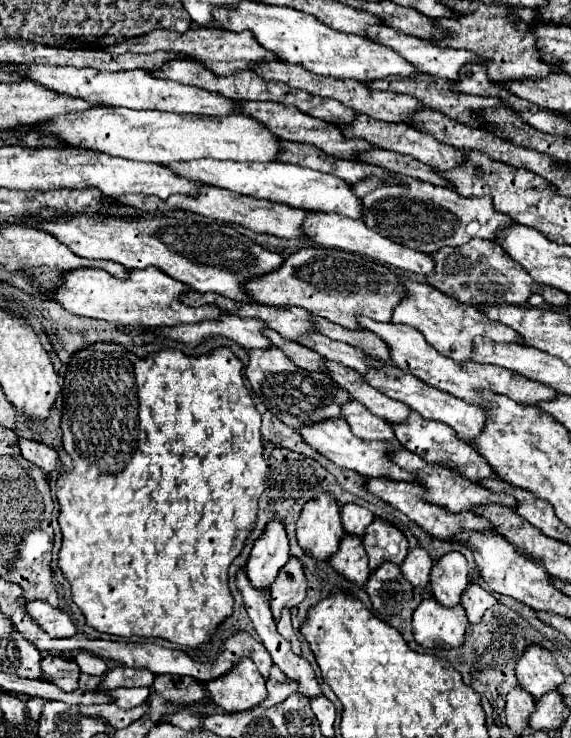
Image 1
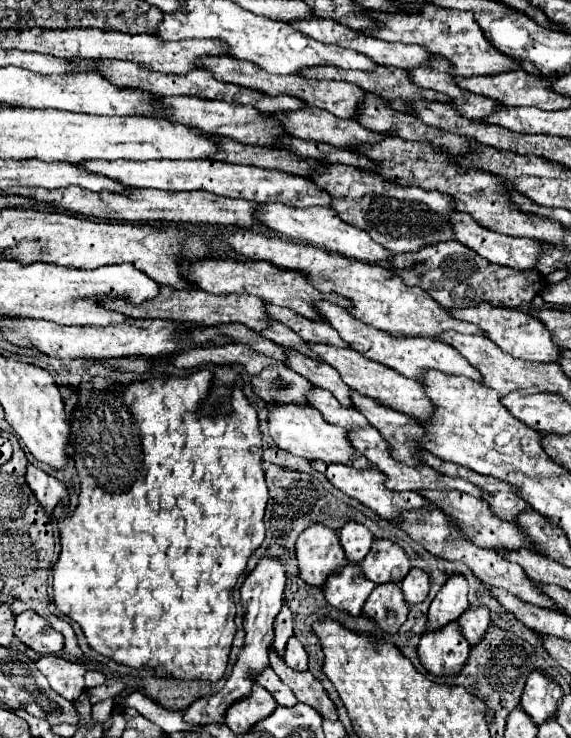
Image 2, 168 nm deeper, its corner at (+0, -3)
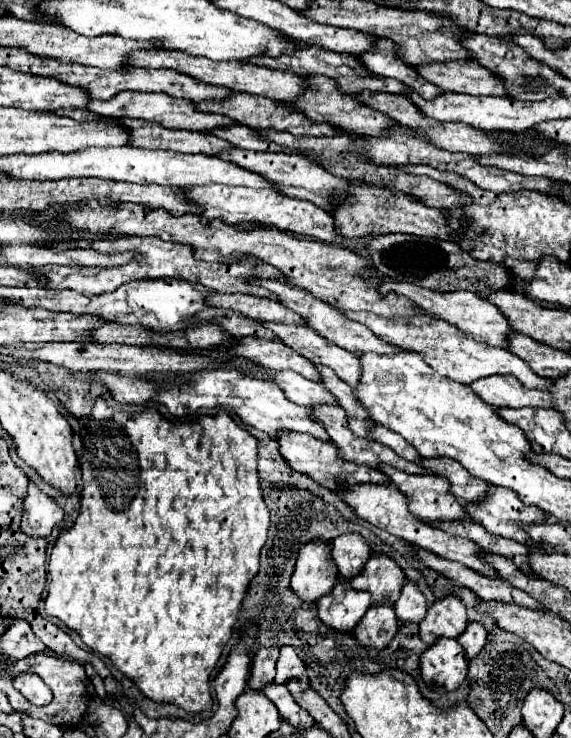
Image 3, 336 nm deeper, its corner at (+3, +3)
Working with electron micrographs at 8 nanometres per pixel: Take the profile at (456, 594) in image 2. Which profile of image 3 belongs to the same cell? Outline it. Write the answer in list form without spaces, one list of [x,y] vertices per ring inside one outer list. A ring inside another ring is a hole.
[[[448,595],[428,609],[426,617],[420,621],[420,637],[426,645],[432,645],[438,637],[458,637],[466,629],[466,623],[464,603],[458,597]]]

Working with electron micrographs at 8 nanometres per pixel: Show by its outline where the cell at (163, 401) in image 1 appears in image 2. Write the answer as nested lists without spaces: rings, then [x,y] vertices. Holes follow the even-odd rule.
[[[197,371],[187,379],[181,377],[161,377],[151,381],[137,381],[127,387],[107,385],[105,379],[97,377],[93,383],[87,383],[79,389],[77,407],[71,421],[71,455],[81,479],[79,507],[73,517],[59,519],[61,535],[61,553],[53,571],[53,603],[59,613],[71,617],[83,629],[91,649],[101,653],[107,659],[113,659],[119,665],[133,669],[153,669],[155,677],[171,677],[177,681],[209,681],[217,683],[227,667],[229,649],[235,637],[235,603],[233,589],[237,579],[243,575],[251,553],[263,543],[265,537],[265,505],[267,505],[267,485],[261,467],[263,455],[263,435],[259,433],[257,411],[249,405],[243,395],[243,387],[235,385],[231,395],[233,413],[209,413],[201,415],[199,405],[211,389],[211,371]]]

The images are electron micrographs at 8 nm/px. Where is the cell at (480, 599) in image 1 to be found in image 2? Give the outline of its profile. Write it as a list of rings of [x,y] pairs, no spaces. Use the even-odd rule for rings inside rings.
[[[477,607],[477,609],[467,609],[457,623],[461,627],[459,629],[461,635],[473,647],[483,639],[487,627],[491,625],[491,619],[489,619],[489,611],[485,607]]]

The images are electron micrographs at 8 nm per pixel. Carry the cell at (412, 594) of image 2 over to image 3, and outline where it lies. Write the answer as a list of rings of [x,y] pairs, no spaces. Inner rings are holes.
[[[406,581],[402,591],[400,591],[400,599],[394,605],[396,609],[396,617],[402,623],[410,623],[410,621],[422,621],[422,617],[426,615],[426,597],[422,595],[422,591],[418,589],[418,585],[414,581]]]

